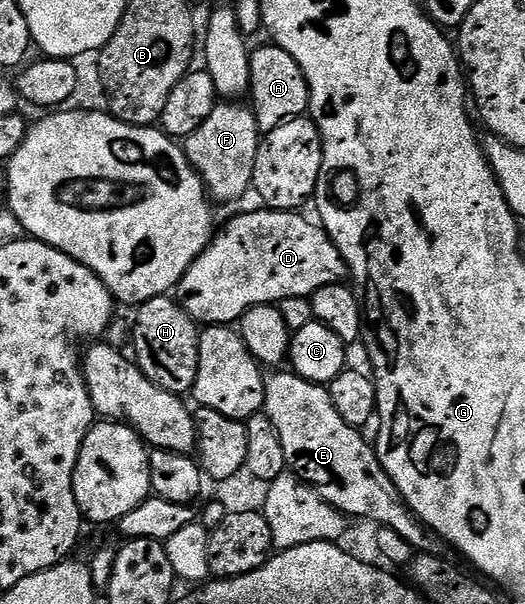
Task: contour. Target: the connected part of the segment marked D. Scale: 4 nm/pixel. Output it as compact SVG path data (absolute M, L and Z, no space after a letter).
M246 211L226 224L192 261L176 288L176 298L199 325L234 325L242 314L253 307L279 305L285 298L304 298L315 295L333 283L341 283L348 272L340 249L328 238L313 218L305 219L298 211Z

